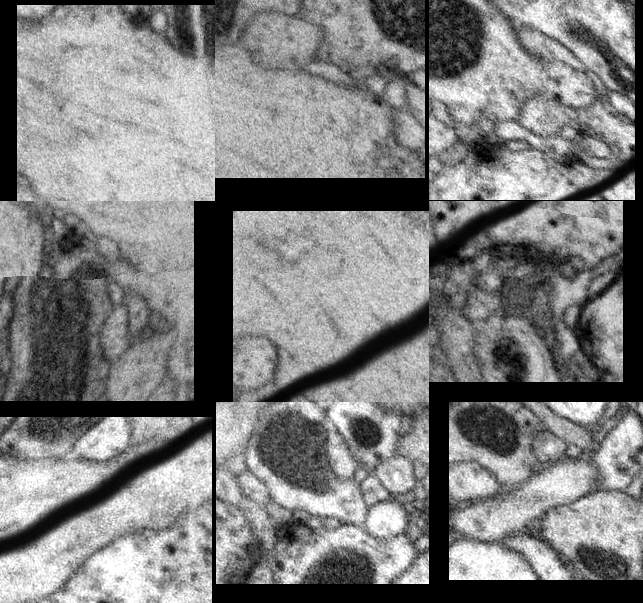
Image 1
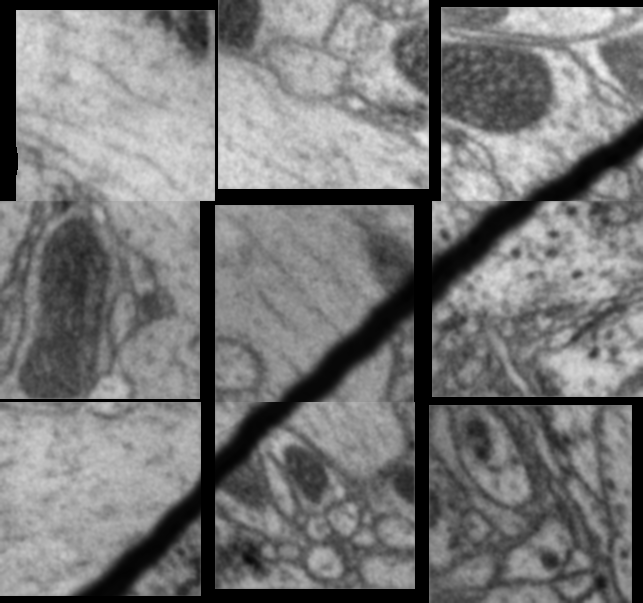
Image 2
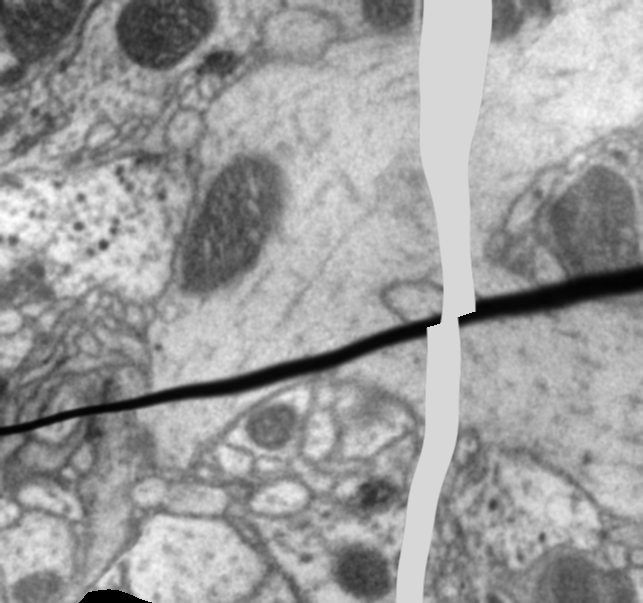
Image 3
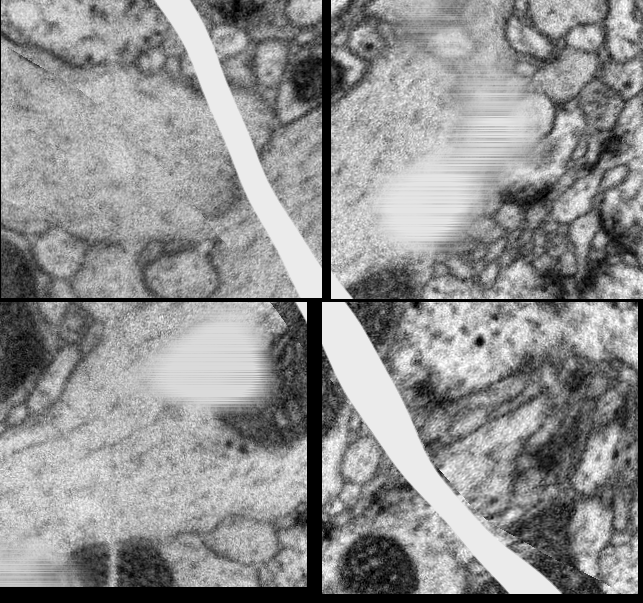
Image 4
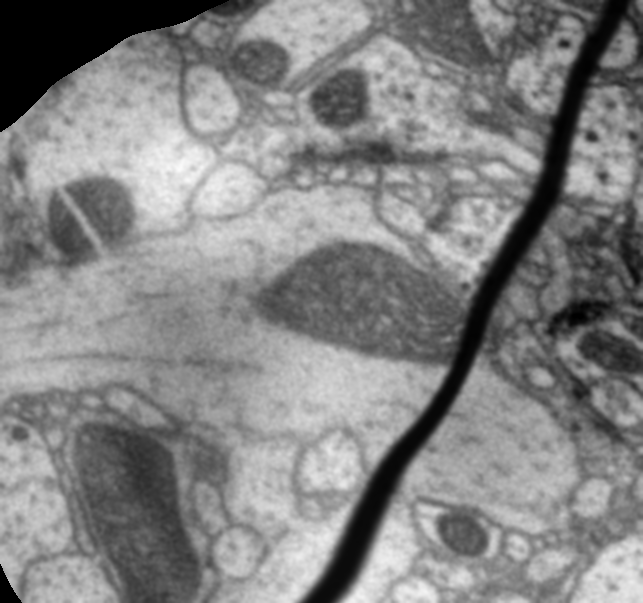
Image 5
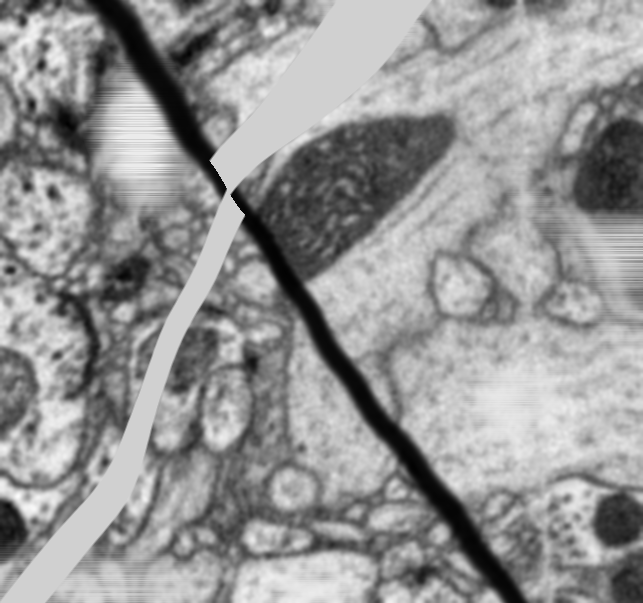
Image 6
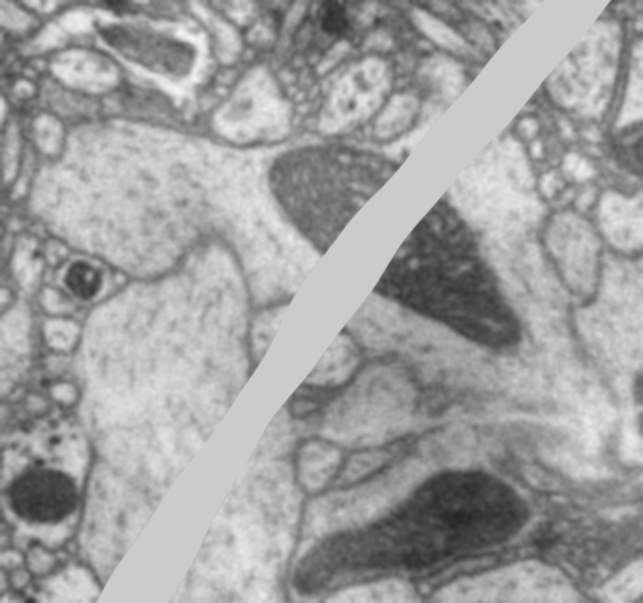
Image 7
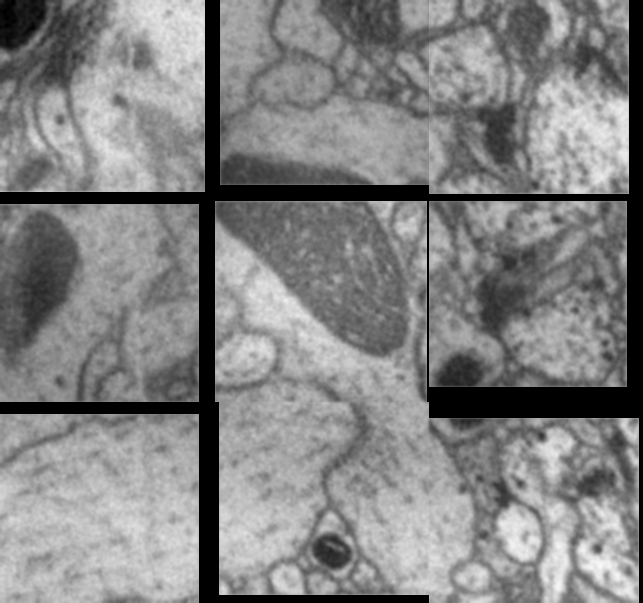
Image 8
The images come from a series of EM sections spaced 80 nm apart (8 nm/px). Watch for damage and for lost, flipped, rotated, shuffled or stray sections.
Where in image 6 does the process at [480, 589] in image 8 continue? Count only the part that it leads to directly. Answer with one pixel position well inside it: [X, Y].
[290, 491]

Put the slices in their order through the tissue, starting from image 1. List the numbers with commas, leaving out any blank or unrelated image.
1, 2, 3, 4, 5, 6, 7, 8

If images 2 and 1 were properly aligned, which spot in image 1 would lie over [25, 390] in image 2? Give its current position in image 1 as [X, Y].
[29, 436]

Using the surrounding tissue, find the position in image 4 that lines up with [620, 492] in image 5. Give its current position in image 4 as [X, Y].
[487, 38]

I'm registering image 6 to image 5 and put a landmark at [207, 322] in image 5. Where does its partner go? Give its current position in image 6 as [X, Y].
[481, 121]

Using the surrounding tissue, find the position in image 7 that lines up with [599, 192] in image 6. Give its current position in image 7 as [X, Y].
[440, 494]

